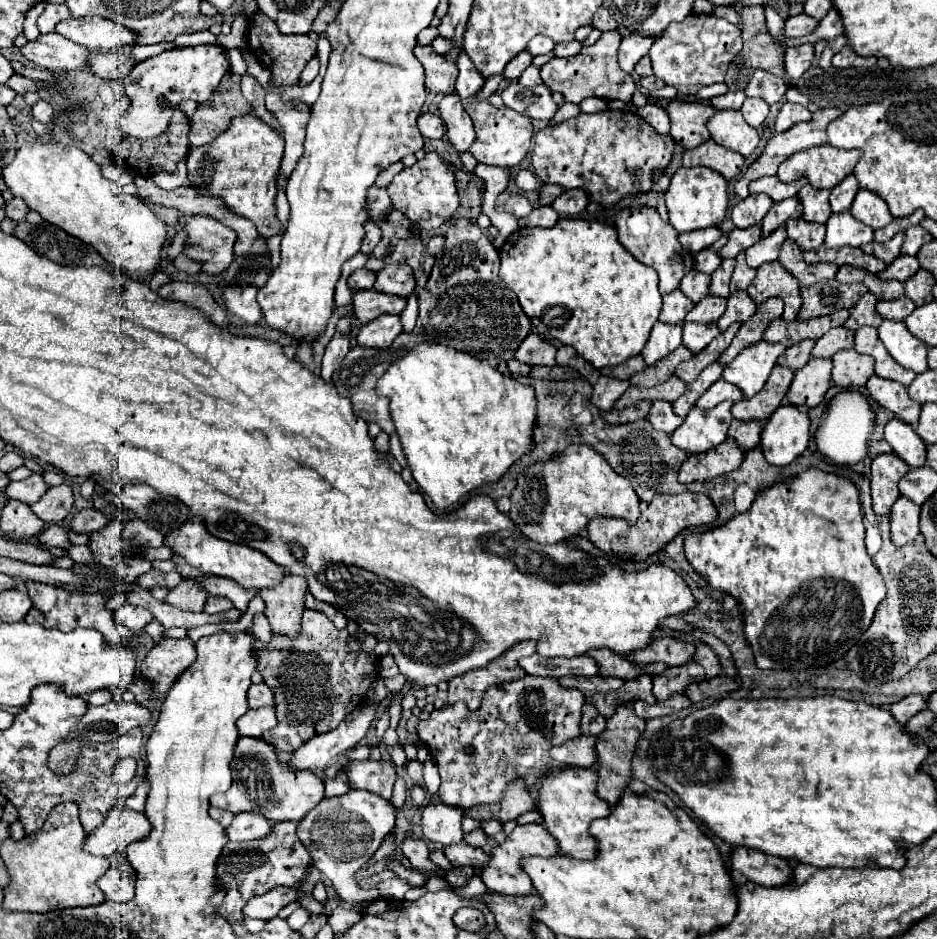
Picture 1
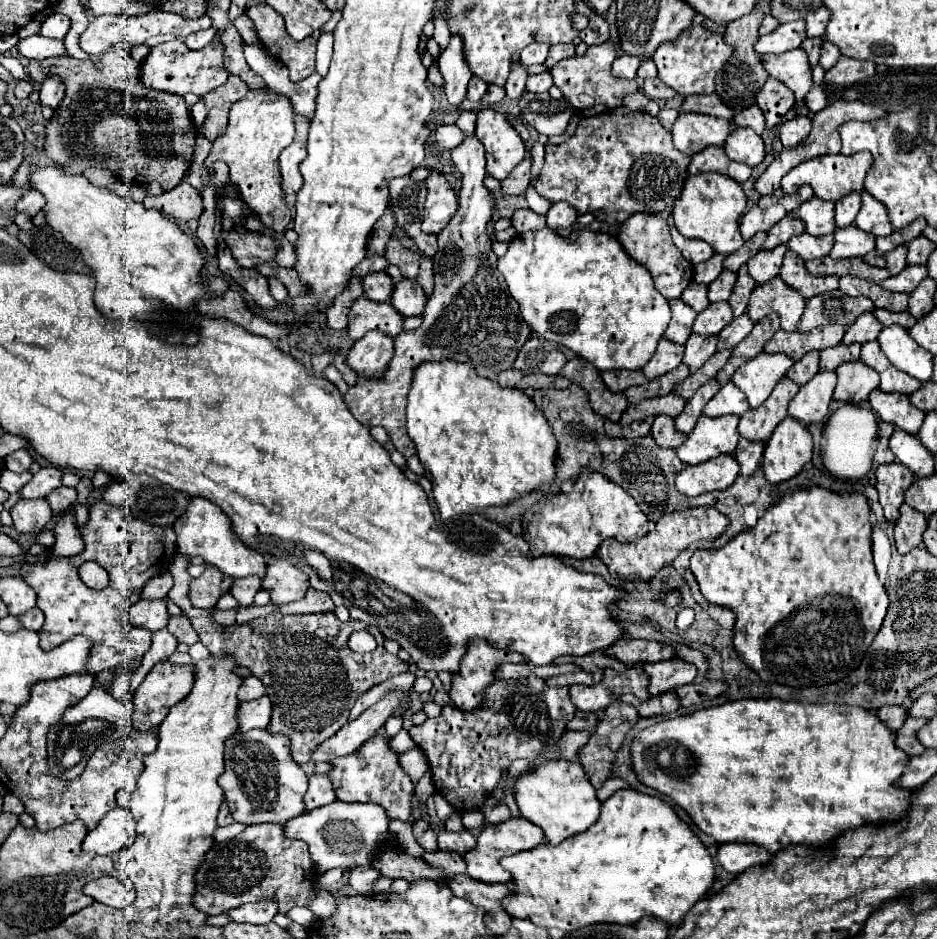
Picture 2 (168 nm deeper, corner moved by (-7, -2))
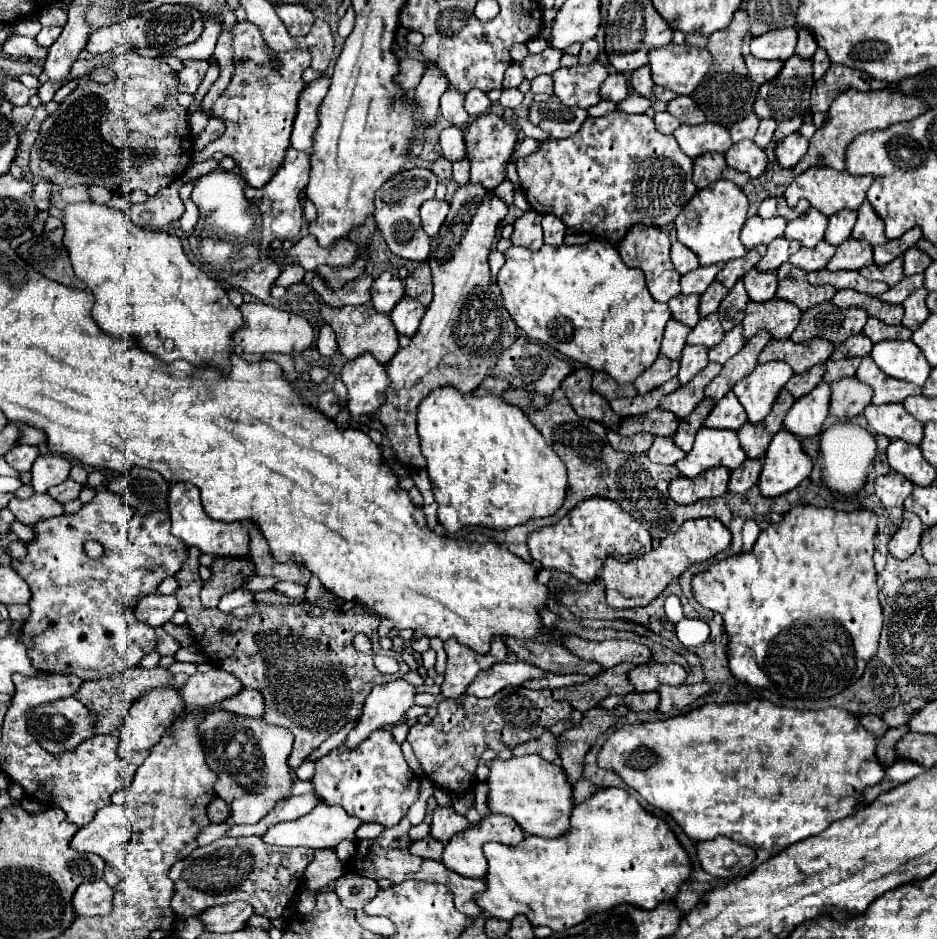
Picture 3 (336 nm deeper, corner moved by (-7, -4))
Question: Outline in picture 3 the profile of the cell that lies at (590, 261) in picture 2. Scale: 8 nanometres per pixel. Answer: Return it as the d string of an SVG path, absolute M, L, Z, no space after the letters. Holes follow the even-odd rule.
M593 239L587 245L561 247L543 245L539 251L509 247L497 281L511 319L527 333L529 339L547 343L585 367L605 371L619 385L633 383L659 355L661 337L665 323L671 319L671 311L665 303L657 303L651 297L643 271L623 265L617 249L607 241Z

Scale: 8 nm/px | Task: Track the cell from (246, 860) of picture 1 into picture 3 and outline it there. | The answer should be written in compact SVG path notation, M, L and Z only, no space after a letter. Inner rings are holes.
M221 837L207 847L197 847L189 857L171 867L169 877L175 881L171 909L177 917L185 919L199 915L211 905L245 901L253 907L255 915L277 919L289 907L299 889L303 871L311 857L311 849L275 849L259 837Z

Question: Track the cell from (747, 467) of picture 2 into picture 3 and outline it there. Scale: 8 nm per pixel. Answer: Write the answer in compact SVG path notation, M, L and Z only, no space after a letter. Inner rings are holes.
M747 459L739 469L731 471L731 481L729 481L729 491L731 493L747 493L753 485L757 485L761 473L761 461L759 459Z

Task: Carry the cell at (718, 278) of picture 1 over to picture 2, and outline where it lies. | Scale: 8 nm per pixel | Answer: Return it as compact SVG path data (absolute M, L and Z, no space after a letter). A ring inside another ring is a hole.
M723 271L715 283L709 285L709 301L727 301L731 297L731 291L735 287L735 273L733 271Z

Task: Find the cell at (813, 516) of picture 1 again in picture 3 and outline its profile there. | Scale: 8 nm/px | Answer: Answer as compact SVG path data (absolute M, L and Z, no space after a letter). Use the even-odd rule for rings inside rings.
M797 505L793 507L783 521L769 525L765 531L761 531L755 547L749 553L741 553L735 557L727 557L725 561L713 563L705 573L699 573L693 577L693 595L695 599L719 613L723 617L725 625L725 635L729 639L729 669L735 679L751 685L751 687L763 687L769 691L775 691L787 699L807 699L807 701L817 701L817 699L829 699L839 695L843 689L853 685L861 675L867 665L867 661L877 653L877 643L881 635L881 625L883 625L883 609L877 599L877 583L875 583L875 567L873 567L873 539L877 533L877 515L873 511L835 511L831 507L811 507L811 505Z

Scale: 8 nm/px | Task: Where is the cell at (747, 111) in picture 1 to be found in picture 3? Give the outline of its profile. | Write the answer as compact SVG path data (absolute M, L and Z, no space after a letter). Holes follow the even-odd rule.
M755 113L747 115L743 121L735 123L735 125L729 129L733 143L737 143L737 141L741 141L741 139L753 139L755 133L757 133L757 127L759 127L759 119L755 117Z

